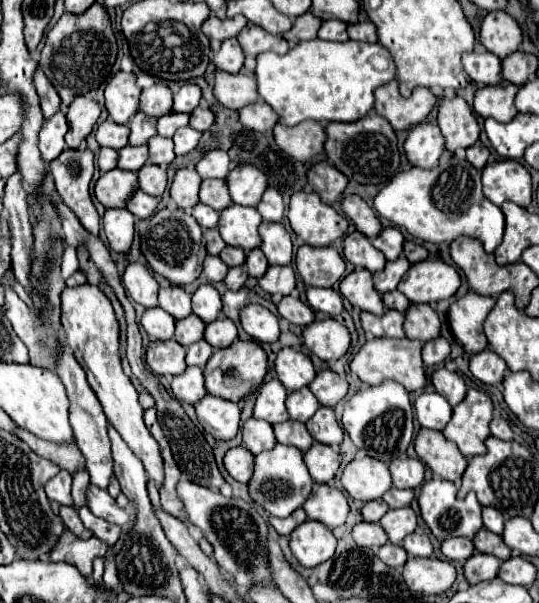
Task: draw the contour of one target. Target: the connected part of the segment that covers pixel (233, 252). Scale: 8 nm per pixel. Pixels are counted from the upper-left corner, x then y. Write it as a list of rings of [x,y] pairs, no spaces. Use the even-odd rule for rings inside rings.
[[[229,245],[219,253],[219,257],[223,259],[223,263],[227,267],[237,267],[237,265],[243,265],[245,263],[245,251],[243,249],[229,247]]]

